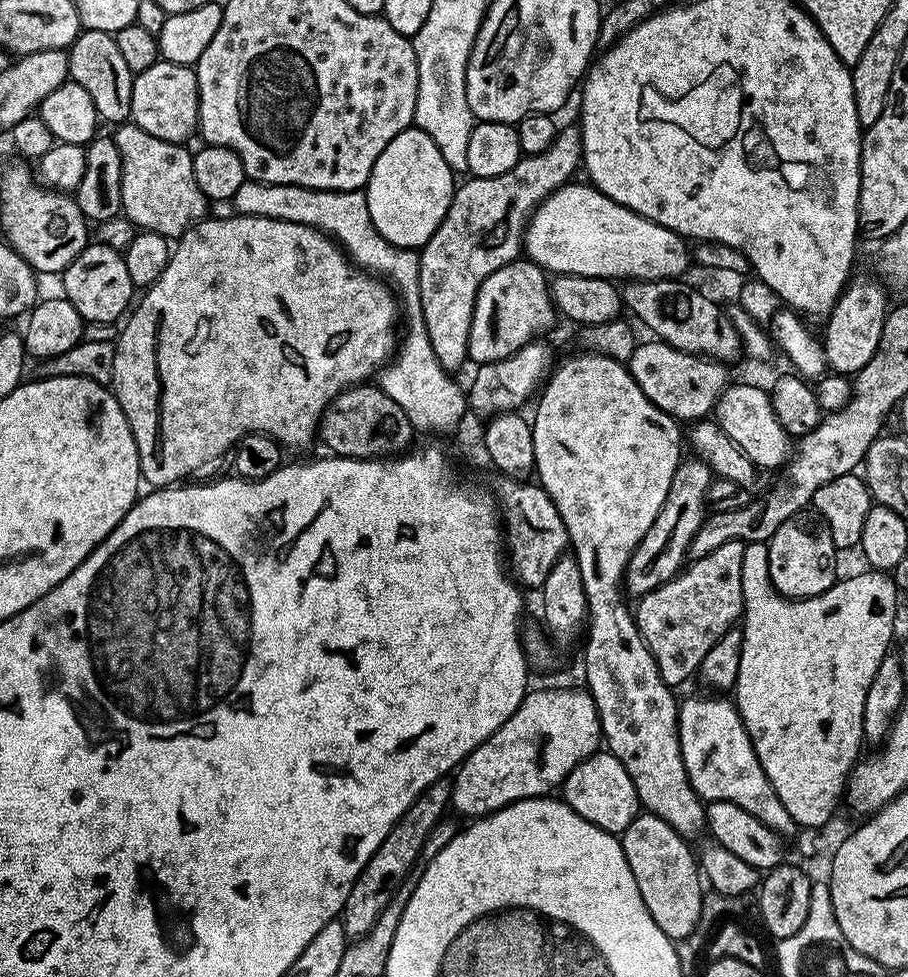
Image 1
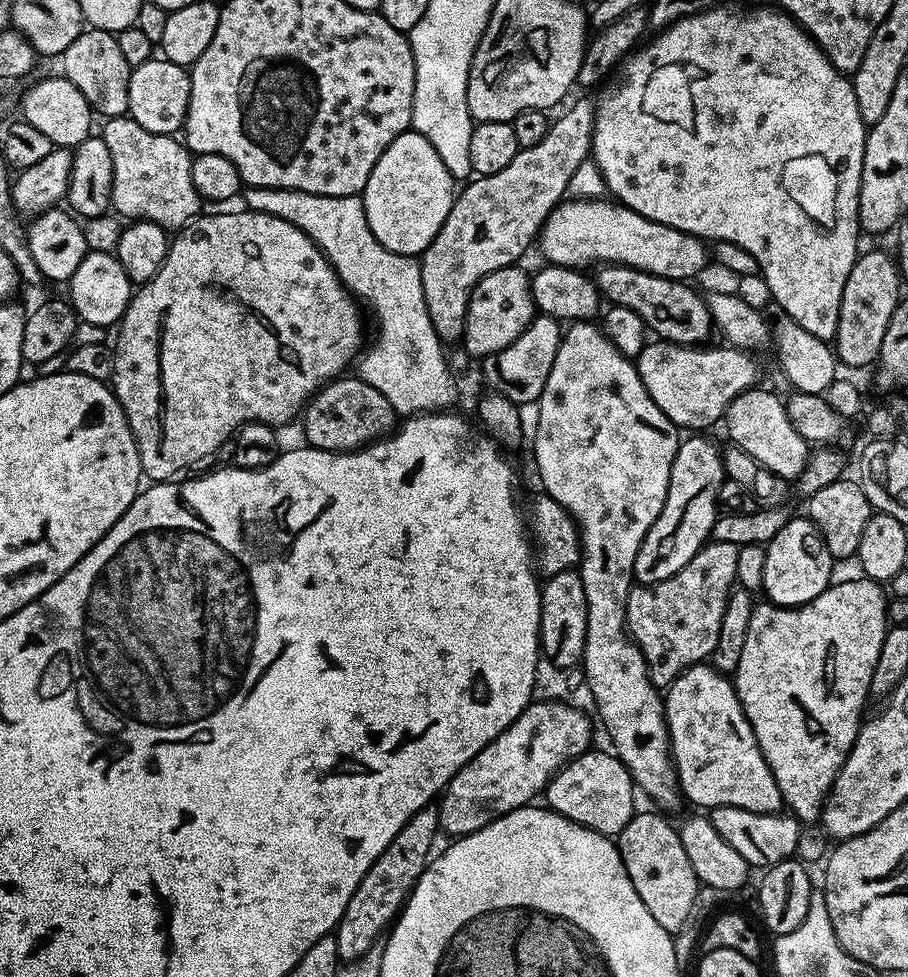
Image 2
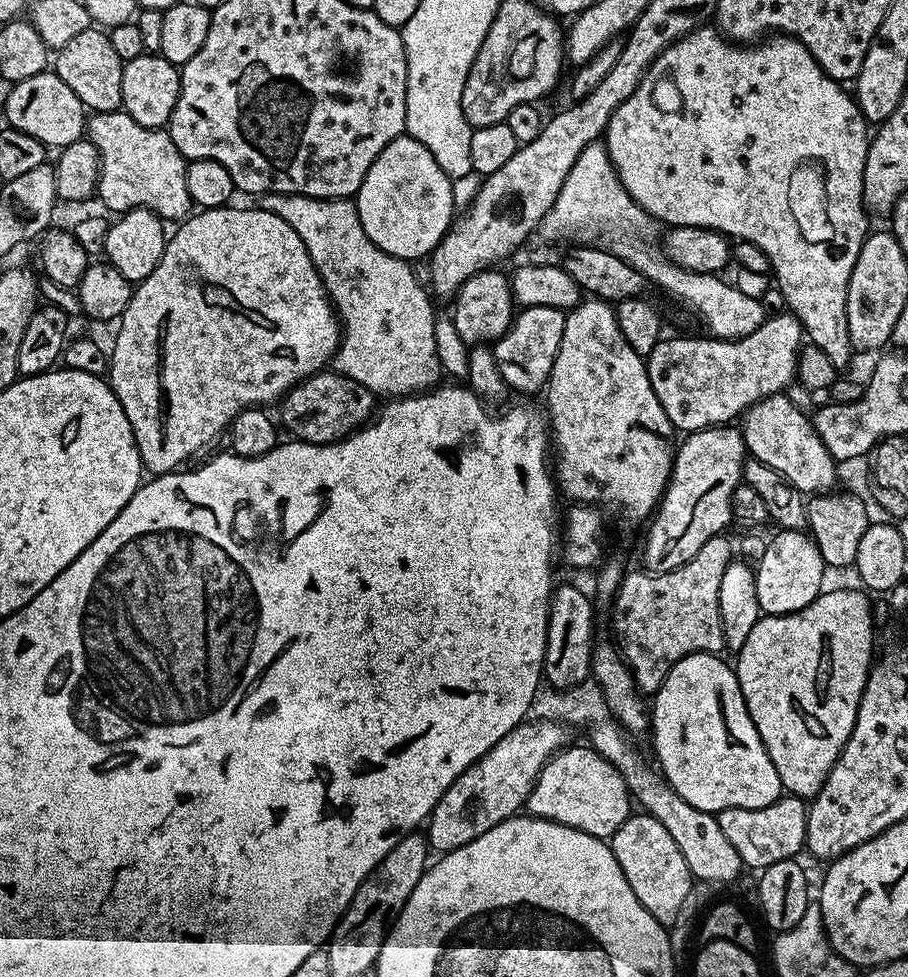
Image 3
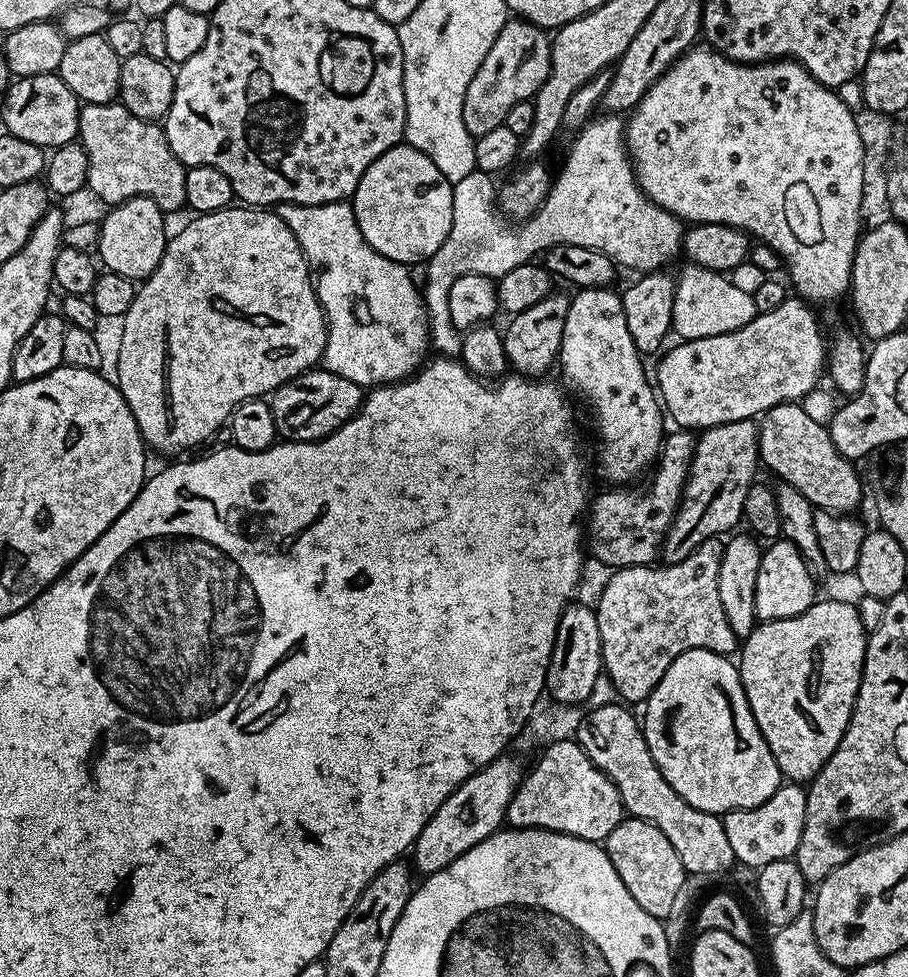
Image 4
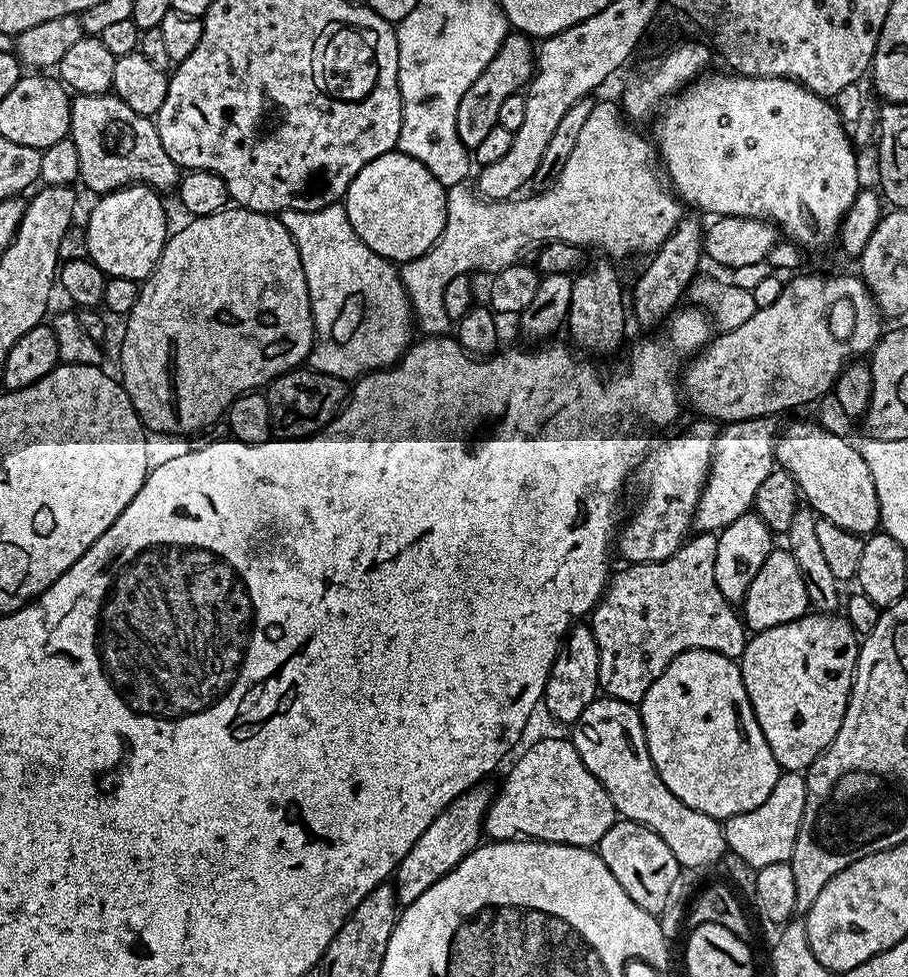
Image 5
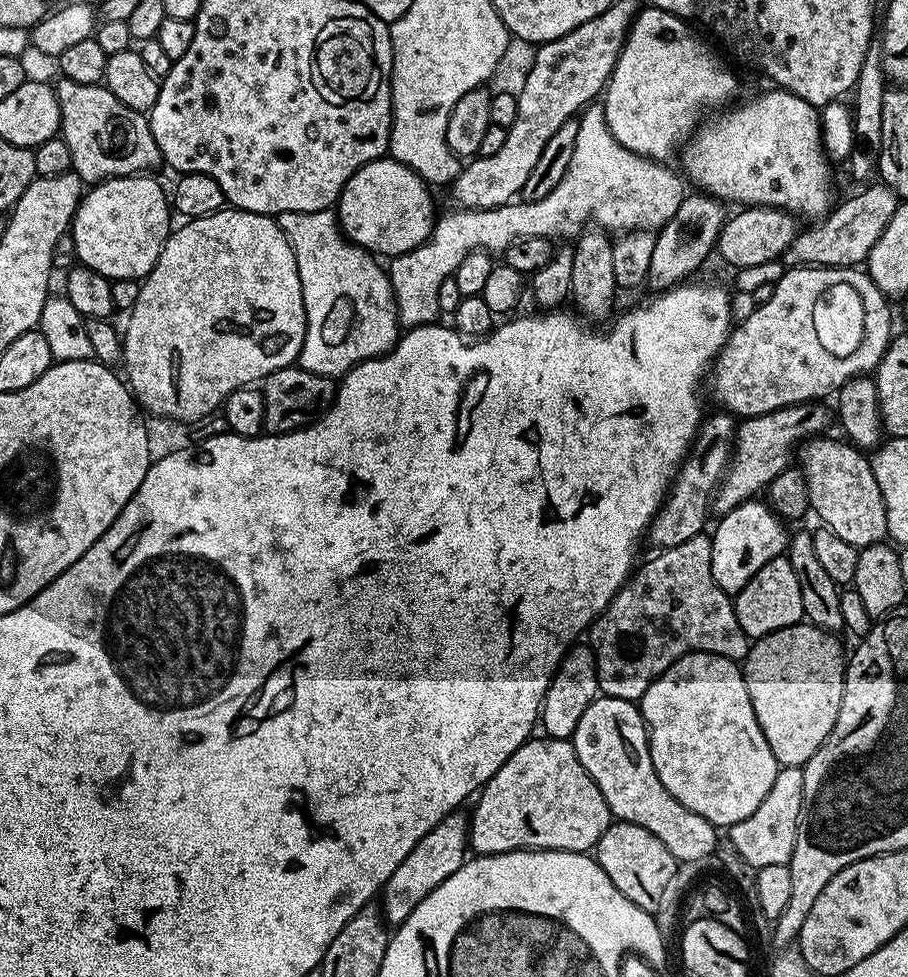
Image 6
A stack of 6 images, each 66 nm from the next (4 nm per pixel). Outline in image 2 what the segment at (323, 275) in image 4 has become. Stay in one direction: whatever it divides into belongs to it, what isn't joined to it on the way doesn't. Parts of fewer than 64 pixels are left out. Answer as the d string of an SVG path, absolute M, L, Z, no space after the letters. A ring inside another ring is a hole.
M248 188L243 193L243 200L243 207L247 211L270 214L274 218L290 222L290 226L298 226L302 234L306 234L320 247L349 293L361 305L369 304L372 307L372 312L376 315L376 337L369 348L367 345L359 353L360 379L374 386L374 390L379 390L385 396L386 402L390 402L390 406L394 406L397 414L404 418L443 412L453 407L452 403L456 400L456 384L452 381L454 373L448 367L445 345L434 330L434 322L430 322L430 310L426 310L426 294L422 294L419 259L394 254L394 250L386 250L386 246L382 246L382 242L374 238L366 222L363 199L359 195L323 196L309 192L291 192L289 188Z

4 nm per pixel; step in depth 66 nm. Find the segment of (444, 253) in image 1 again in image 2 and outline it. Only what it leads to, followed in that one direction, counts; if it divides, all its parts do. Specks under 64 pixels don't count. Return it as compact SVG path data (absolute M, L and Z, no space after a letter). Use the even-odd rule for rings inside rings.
M580 100L573 106L569 112L564 112L560 117L553 119L548 126L546 138L542 138L542 142L538 142L538 146L530 146L529 148L521 148L518 154L514 154L513 160L506 166L506 170L498 170L498 174L490 174L489 176L476 176L469 179L463 185L464 188L455 193L452 201L452 209L450 214L446 214L446 222L442 222L442 230L438 230L438 234L434 238L434 242L430 242L430 246L419 257L420 273L422 274L422 294L426 294L426 310L430 310L430 322L434 322L434 330L440 336L441 341L449 342L448 340L459 341L464 335L464 320L468 317L468 303L472 297L474 286L482 278L486 278L486 274L490 274L499 268L510 268L517 263L516 260L528 247L533 247L534 241L540 235L540 227L546 222L557 204L565 199L568 187L570 186L570 178L574 178L574 174L578 174L578 166L582 166L582 162L589 159L592 154L592 131L594 130L594 122L596 121L596 105L597 101Z

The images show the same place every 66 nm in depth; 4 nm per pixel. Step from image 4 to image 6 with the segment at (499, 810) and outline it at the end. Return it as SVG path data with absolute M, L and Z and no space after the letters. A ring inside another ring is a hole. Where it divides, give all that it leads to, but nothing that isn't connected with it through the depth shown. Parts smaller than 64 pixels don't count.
M457 810L442 818L442 822L438 822L438 826L434 826L434 830L430 830L430 834L426 834L426 838L422 838L422 842L418 842L418 846L414 846L414 850L410 850L406 858L402 858L402 866L398 866L398 870L394 870L394 874L390 874L390 878L384 883L382 916L389 925L398 926L406 922L414 906L418 906L418 902L422 902L426 894L438 890L438 886L442 886L442 882L446 882L446 878L450 878L450 874L454 874L454 870L458 870L464 864L470 848L468 843L470 820L462 813L463 811Z

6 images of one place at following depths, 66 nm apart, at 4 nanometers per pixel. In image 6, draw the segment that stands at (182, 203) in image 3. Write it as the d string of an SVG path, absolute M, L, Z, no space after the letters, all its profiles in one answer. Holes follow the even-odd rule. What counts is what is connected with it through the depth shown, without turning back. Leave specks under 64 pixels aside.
M57 79L54 87L58 104L62 110L59 135L70 146L72 159L71 171L77 172L84 179L85 185L91 186L113 176L138 176L151 173L152 168L161 167L162 157L158 150L158 142L154 142L154 134L148 125L145 113L130 110L130 106L122 106L118 98L103 83L83 84L73 80Z

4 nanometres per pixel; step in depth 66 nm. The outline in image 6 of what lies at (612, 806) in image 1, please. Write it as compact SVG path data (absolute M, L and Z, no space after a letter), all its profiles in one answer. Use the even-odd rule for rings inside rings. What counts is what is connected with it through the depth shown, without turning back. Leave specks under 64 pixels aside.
M530 738L490 778L475 797L476 809L470 812L468 843L473 853L493 856L503 852L516 852L520 848L545 848L559 852L587 853L595 849L602 834L614 823L612 812L602 798L602 790L586 774L571 739Z

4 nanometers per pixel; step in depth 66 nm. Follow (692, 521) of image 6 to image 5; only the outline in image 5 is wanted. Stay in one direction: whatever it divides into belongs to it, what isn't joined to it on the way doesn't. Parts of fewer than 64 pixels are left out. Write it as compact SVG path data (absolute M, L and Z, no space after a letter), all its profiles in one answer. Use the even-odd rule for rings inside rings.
M707 418L693 421L689 428L674 433L657 448L651 447L634 474L640 486L640 501L632 517L625 524L623 521L614 540L615 551L620 551L628 564L649 564L670 558L693 531L692 519L708 480L718 431L717 421Z

